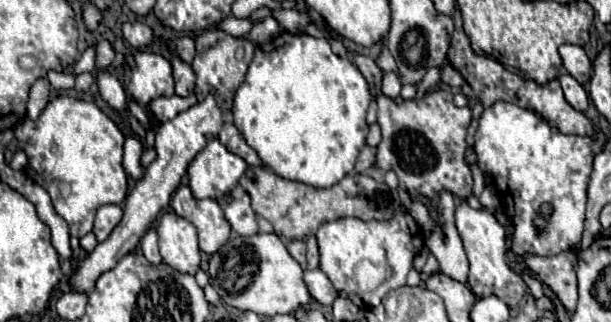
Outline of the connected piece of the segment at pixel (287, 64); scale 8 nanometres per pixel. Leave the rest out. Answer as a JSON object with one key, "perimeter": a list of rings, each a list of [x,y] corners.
{"perimeter":[[[284,33],[256,49],[246,79],[236,91],[232,115],[246,143],[276,175],[314,187],[330,187],[354,171],[356,157],[366,145],[366,111],[370,99],[368,83],[358,67],[350,59],[338,57],[326,39],[316,39],[306,33]]]}

